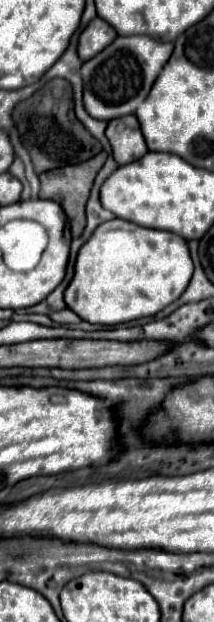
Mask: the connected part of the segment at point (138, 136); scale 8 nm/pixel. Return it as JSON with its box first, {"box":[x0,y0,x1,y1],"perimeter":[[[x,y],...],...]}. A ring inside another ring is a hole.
{"box":[107,115,147,165],"perimeter":[[[135,115],[111,119],[107,127],[107,139],[113,147],[113,157],[119,165],[137,161],[147,153],[145,137],[141,133],[141,125]]]}

